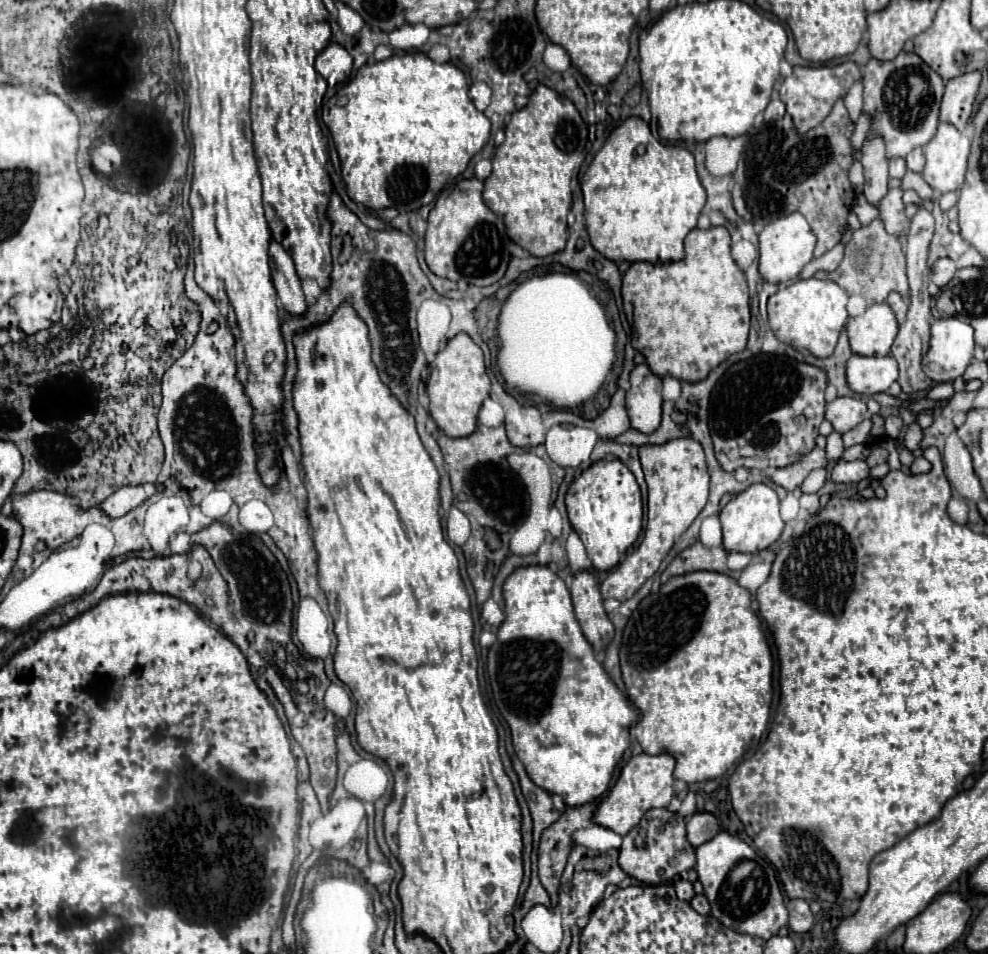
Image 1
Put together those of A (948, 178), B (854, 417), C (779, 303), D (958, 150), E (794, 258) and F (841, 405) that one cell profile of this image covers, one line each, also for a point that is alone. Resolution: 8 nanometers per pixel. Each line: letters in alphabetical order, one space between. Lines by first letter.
A D
B F
C
E

